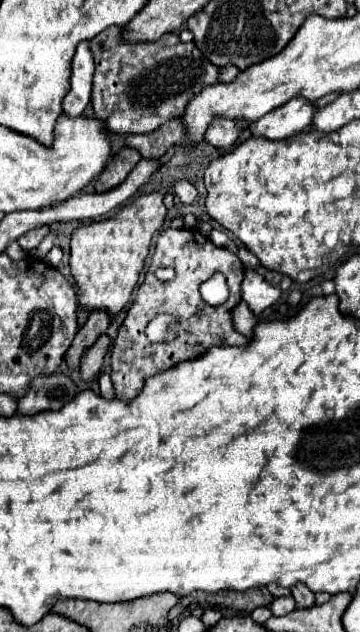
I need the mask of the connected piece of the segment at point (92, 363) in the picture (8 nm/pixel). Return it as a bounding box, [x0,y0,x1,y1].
[81,335,111,381]

